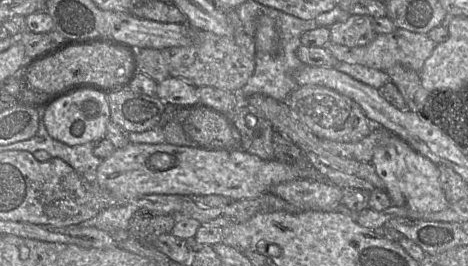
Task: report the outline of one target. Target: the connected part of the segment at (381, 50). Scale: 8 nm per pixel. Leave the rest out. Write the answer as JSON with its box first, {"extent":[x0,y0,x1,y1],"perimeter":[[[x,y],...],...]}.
{"extent":[325,29,436,73],"perimeter":[[[396,29],[389,34],[377,35],[372,42],[364,46],[346,47],[328,42],[325,48],[339,63],[360,64],[384,72],[395,65],[402,65],[420,73],[425,61],[431,56],[435,46],[436,43],[425,34],[415,33],[405,29]]]}

